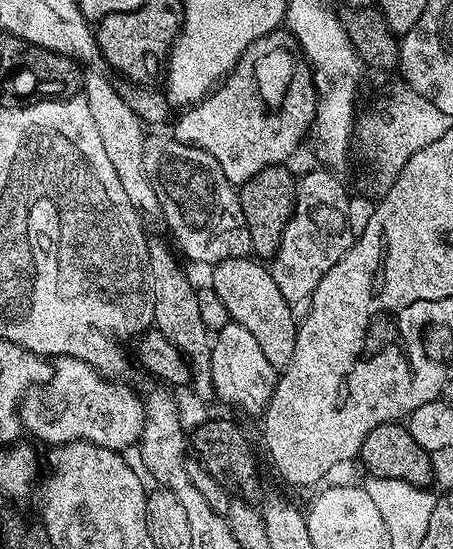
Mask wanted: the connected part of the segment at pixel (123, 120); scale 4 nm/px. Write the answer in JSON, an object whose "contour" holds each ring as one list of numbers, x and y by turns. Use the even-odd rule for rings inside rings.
{"contour":[[84,71,82,95,89,102,89,112,93,114,93,122,101,134,101,143,105,145,105,151,113,161,113,170,117,170,117,178,121,178,125,194,129,194,133,206,144,217,156,215,159,212,159,199,155,187,149,182,149,174,145,174,148,133,143,119,131,109,129,102,125,102,122,91,118,87,115,89,110,78,103,72]]}

